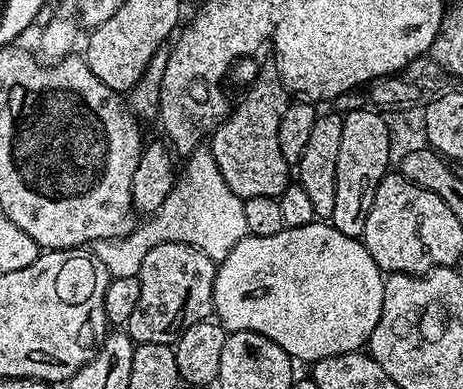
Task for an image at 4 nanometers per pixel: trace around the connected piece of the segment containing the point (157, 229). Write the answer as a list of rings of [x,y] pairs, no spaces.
[[[212,146],[196,147],[184,163],[185,168],[182,171],[180,168],[167,201],[163,201],[152,217],[141,221],[145,223],[138,222],[132,233],[122,239],[100,239],[92,244],[93,255],[103,261],[110,279],[140,276],[143,260],[155,245],[186,243],[207,253],[207,257],[220,261],[249,234],[247,217],[243,214],[245,200],[231,193],[231,185],[223,181]]]

